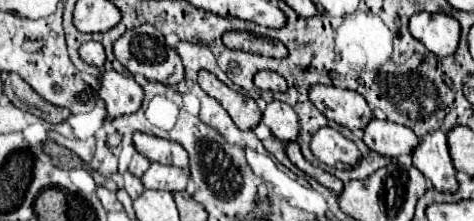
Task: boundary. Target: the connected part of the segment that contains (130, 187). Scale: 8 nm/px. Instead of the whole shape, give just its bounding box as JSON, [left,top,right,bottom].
[123,172,143,200]

